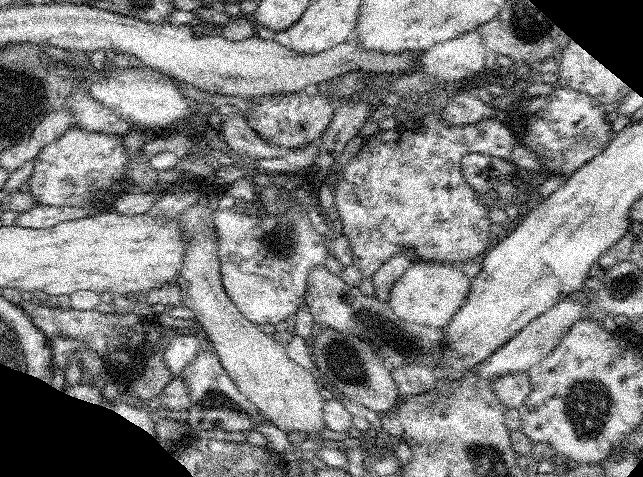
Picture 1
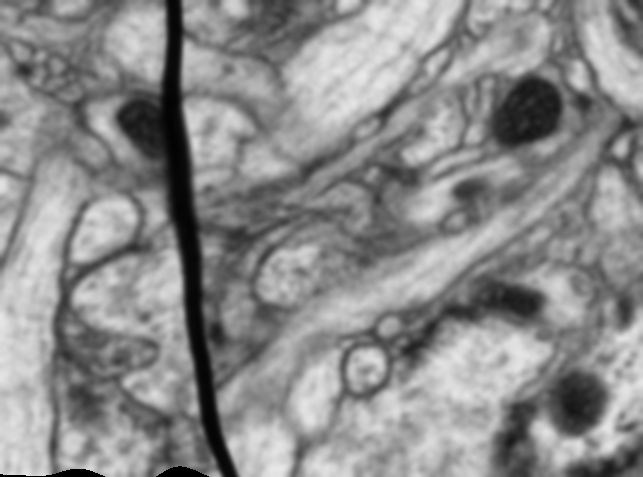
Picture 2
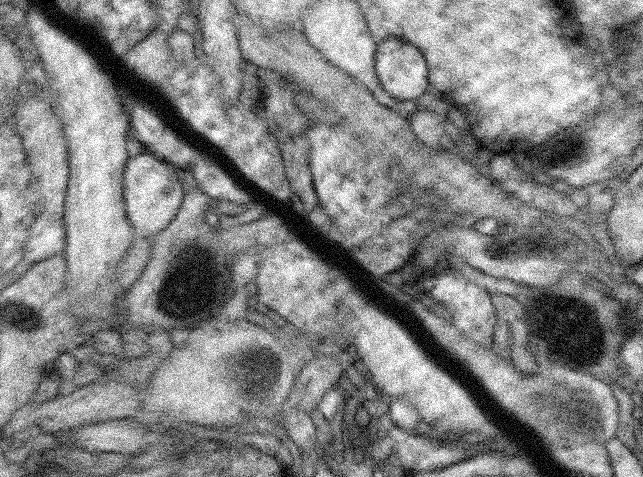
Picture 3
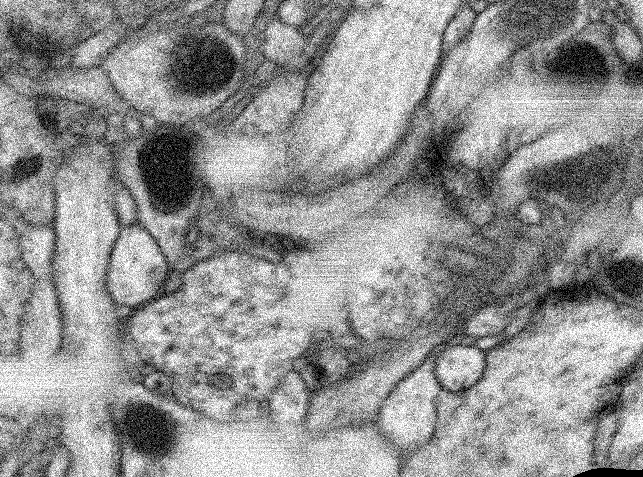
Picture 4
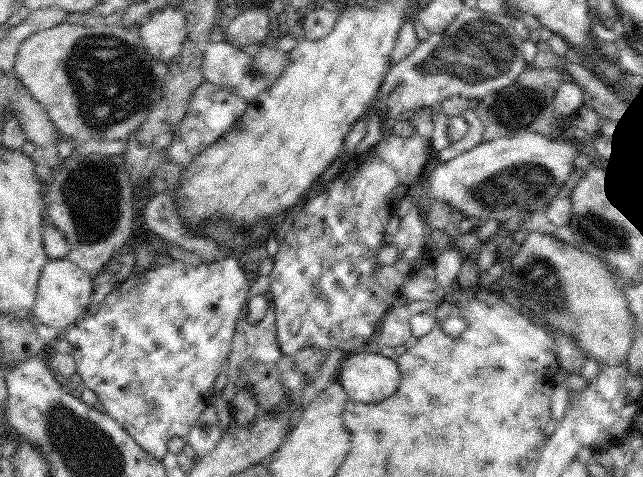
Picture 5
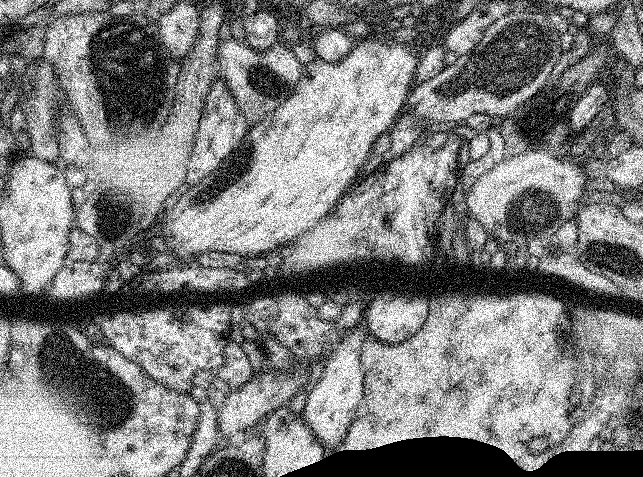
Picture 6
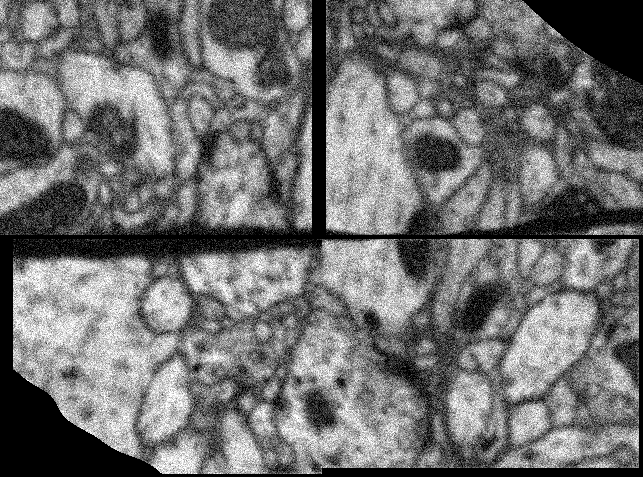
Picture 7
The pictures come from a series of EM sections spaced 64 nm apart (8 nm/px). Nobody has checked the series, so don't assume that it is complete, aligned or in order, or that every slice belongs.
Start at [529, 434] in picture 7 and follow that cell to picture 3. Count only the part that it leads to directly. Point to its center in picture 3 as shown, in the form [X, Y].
[47, 239]

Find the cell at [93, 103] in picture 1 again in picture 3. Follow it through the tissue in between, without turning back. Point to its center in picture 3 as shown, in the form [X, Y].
[496, 284]

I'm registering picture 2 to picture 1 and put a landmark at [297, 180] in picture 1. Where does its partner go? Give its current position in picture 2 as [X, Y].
[248, 232]

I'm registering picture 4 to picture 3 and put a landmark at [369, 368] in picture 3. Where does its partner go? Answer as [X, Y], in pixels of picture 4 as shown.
[334, 40]

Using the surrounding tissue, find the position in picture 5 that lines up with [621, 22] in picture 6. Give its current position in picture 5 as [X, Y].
[581, 41]

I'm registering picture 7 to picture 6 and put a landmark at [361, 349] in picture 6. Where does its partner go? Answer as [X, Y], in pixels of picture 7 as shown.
[173, 344]

